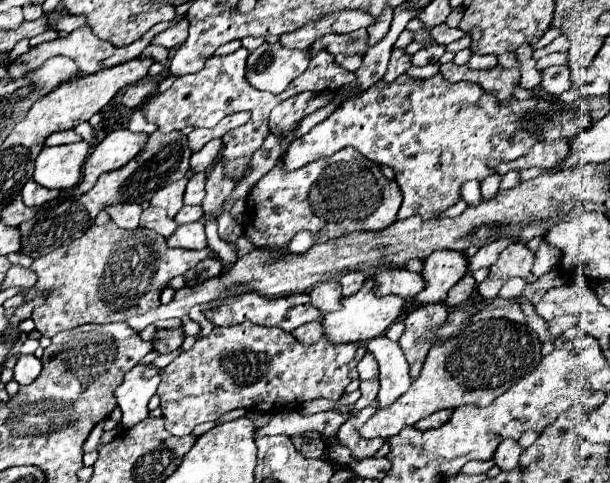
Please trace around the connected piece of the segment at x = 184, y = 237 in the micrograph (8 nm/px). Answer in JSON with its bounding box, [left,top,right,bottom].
[168,221,206,250]

